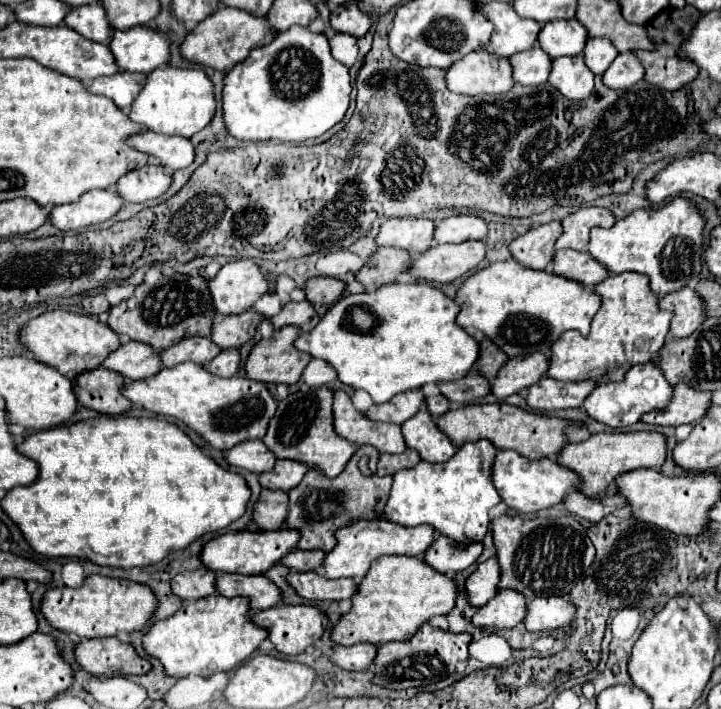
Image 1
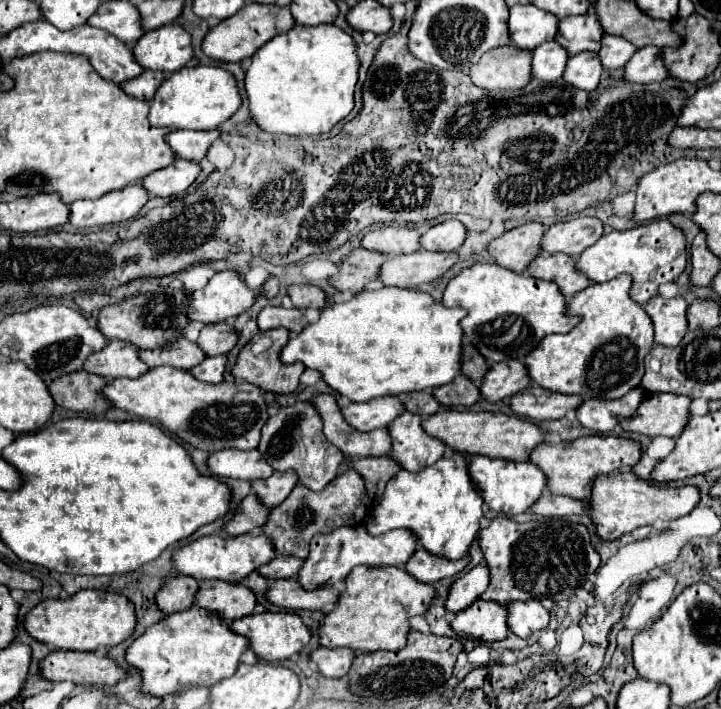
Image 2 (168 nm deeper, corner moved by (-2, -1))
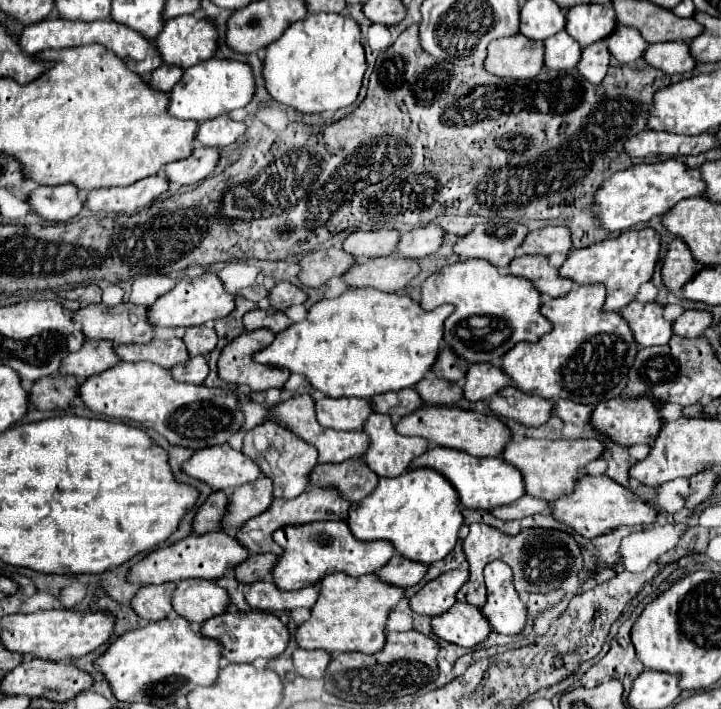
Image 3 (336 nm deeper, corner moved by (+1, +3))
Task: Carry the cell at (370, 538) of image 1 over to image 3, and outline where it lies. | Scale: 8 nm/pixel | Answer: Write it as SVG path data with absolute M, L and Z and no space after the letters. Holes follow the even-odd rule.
M313 521L305 525L285 525L273 533L273 541L283 549L271 571L273 583L281 591L293 591L295 585L301 583L317 585L325 575L337 571L347 573L349 577L377 573L393 557L393 545L389 545L387 541L373 541L365 545L365 541L357 541L349 533L345 521Z

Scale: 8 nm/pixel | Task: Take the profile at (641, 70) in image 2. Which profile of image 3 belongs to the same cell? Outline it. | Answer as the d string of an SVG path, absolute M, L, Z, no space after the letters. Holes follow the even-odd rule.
M655 43L655 45L649 45L645 59L653 67L657 67L669 75L689 73L697 65L693 55L689 53L689 43Z

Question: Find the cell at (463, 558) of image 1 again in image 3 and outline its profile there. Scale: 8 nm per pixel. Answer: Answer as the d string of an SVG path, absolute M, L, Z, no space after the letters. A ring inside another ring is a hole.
M393 555L389 563L377 573L377 579L393 587L405 589L405 587L417 585L419 579L425 575L425 571L427 571L425 565L417 565L415 561L405 561L405 557Z

